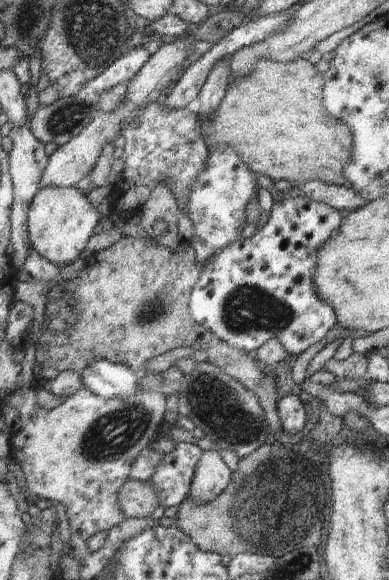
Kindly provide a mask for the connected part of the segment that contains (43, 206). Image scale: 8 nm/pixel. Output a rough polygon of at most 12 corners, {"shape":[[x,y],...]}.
{"shape":[[76,187],[39,188],[27,210],[31,246],[75,261],[103,208]]}

